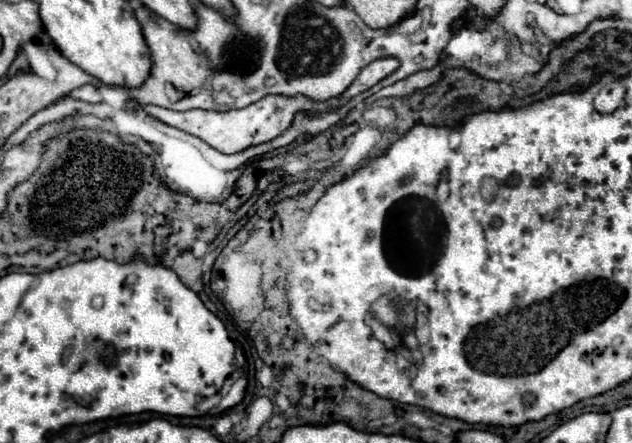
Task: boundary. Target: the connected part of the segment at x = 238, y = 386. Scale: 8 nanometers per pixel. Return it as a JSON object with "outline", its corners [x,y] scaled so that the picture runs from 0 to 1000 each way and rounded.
{"outline":[[[388,822],[386,847],[383,849],[383,853],[378,853],[378,858],[373,858],[369,865],[362,883],[362,892],[356,894],[356,898],[350,903],[350,912],[347,912],[347,930],[359,926],[359,921],[367,921],[375,912],[378,912],[381,903],[384,903],[384,889],[388,889],[388,871],[391,871],[391,844],[392,844],[392,828],[391,822]]]}

